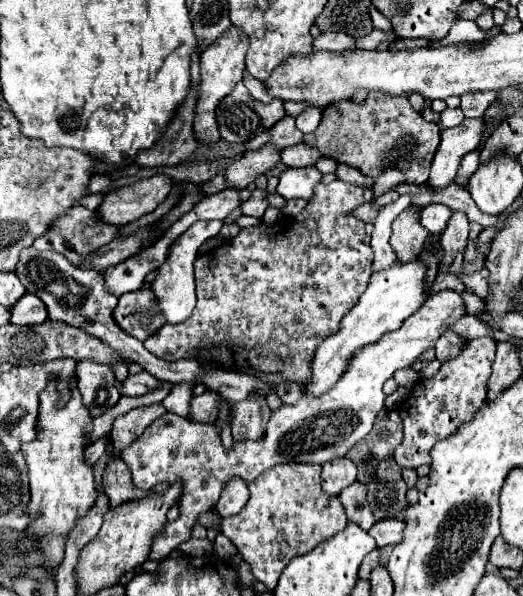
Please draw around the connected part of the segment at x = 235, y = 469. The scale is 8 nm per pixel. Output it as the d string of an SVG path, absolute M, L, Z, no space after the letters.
M441 290L425 300L425 304L409 316L399 330L385 334L377 344L361 348L351 360L345 376L335 384L325 396L309 396L305 390L301 400L293 406L283 404L271 414L267 434L259 442L235 442L231 452L225 452L219 434L213 424L193 424L189 418L181 418L173 412L165 412L157 418L143 436L133 442L121 454L121 460L133 472L133 484L141 490L151 490L159 482L183 480L183 506L181 516L165 526L165 532L155 540L151 560L163 560L181 542L191 538L191 528L197 524L201 512L215 508L219 494L231 478L239 476L245 482L255 480L261 472L275 464L285 462L315 462L325 464L335 458L343 458L345 452L363 436L371 432L373 420L385 406L383 384L401 368L411 368L411 364L429 348L435 346L439 336L467 314L465 300L455 290Z

